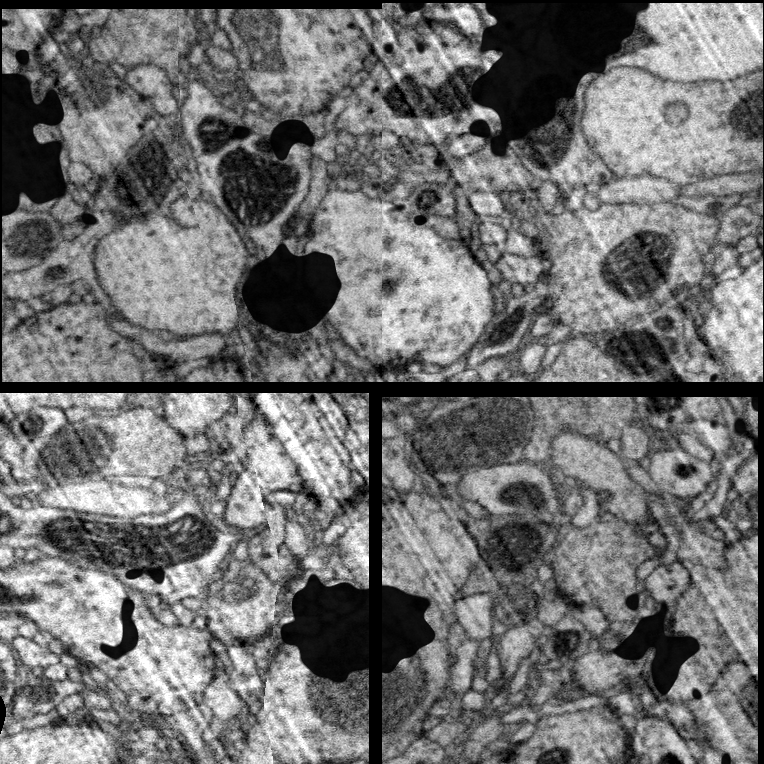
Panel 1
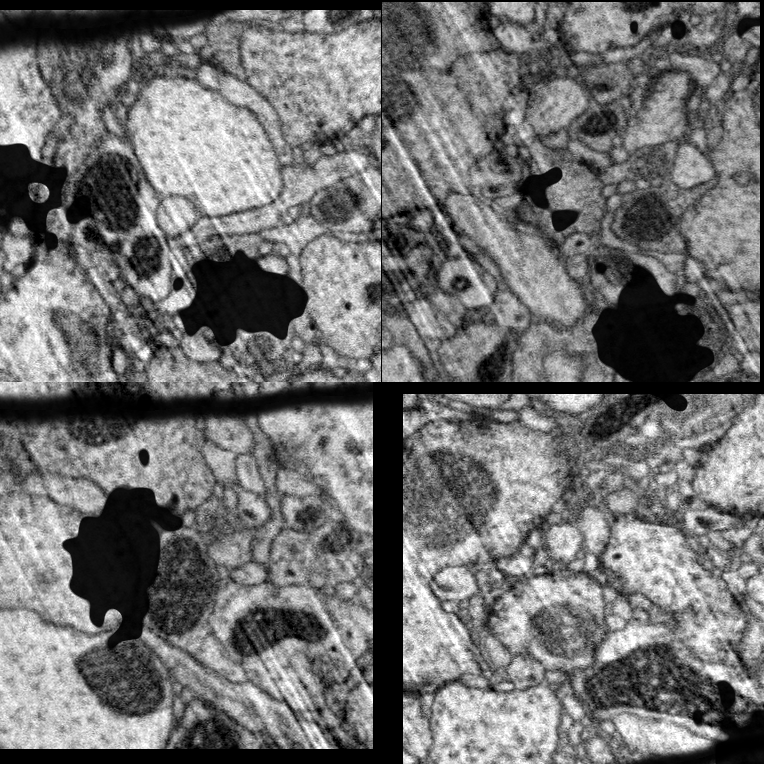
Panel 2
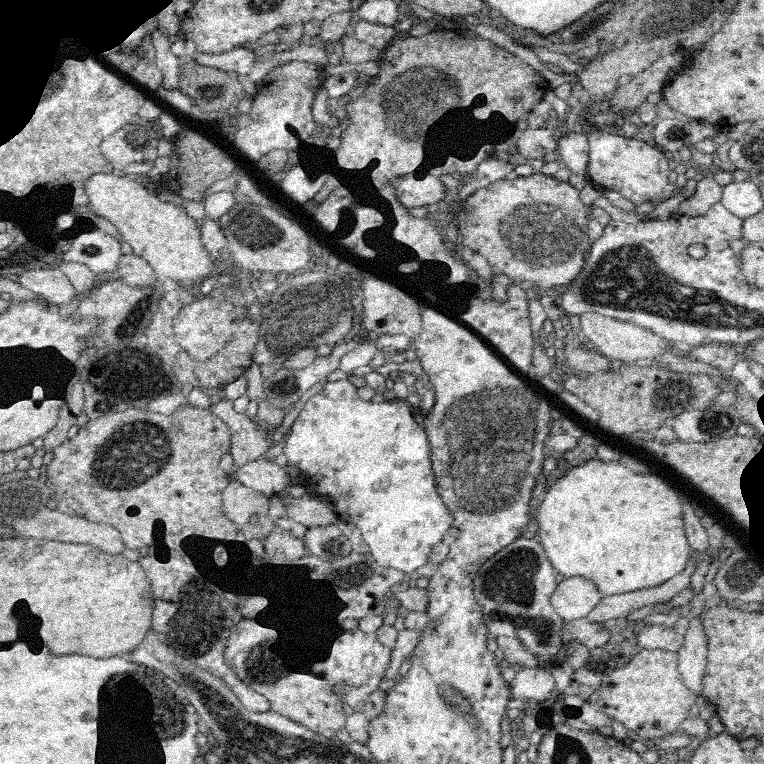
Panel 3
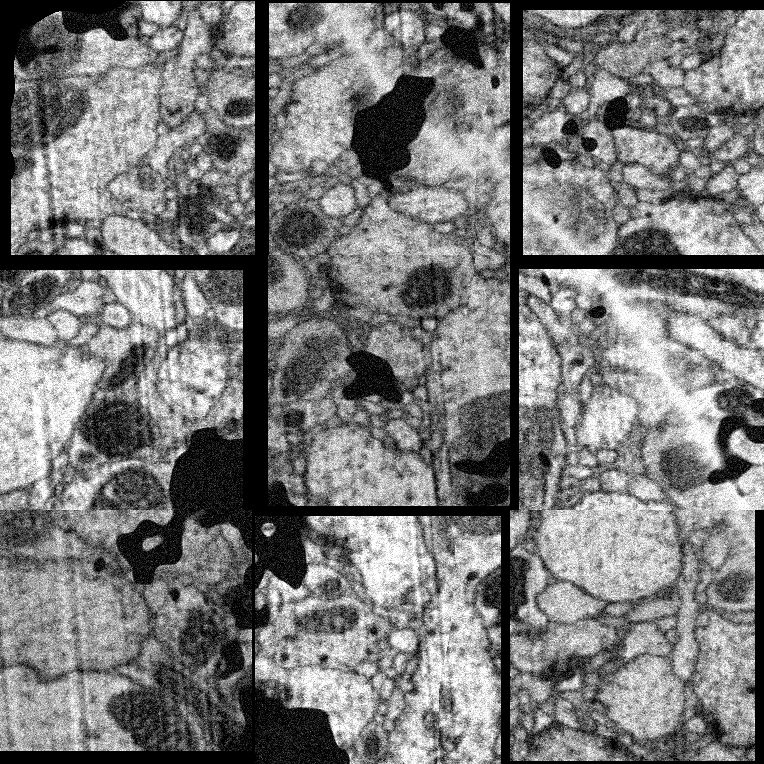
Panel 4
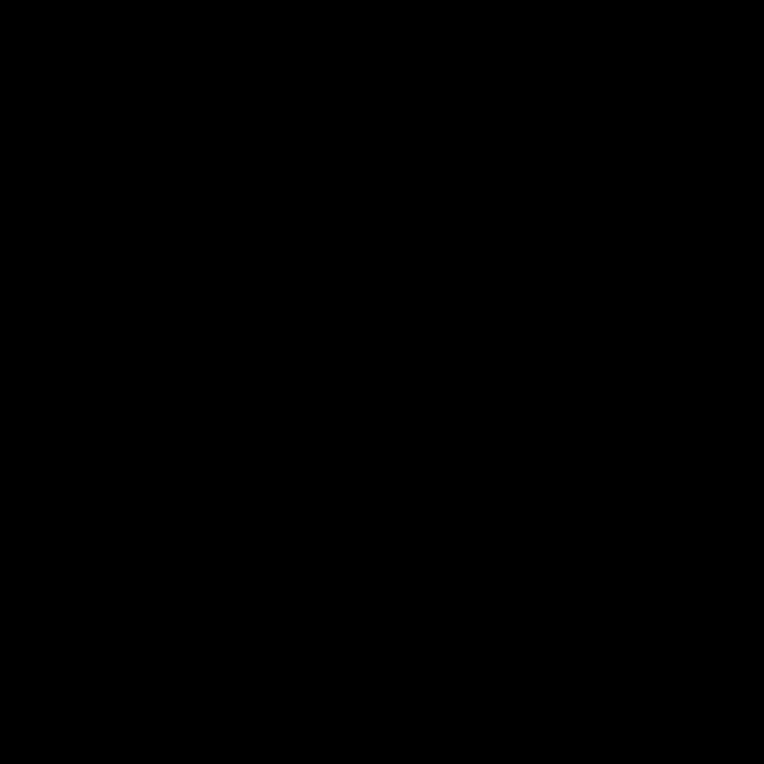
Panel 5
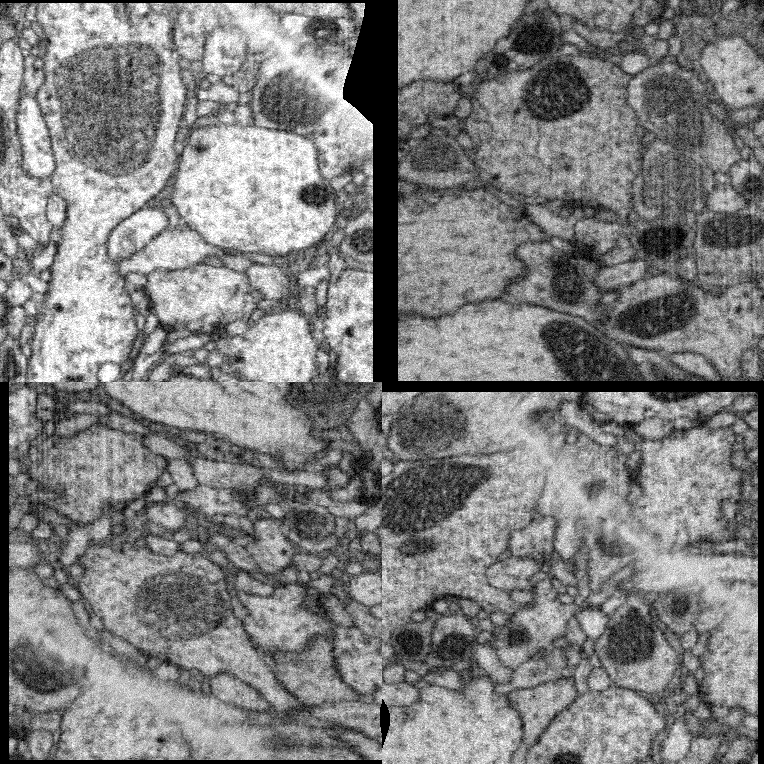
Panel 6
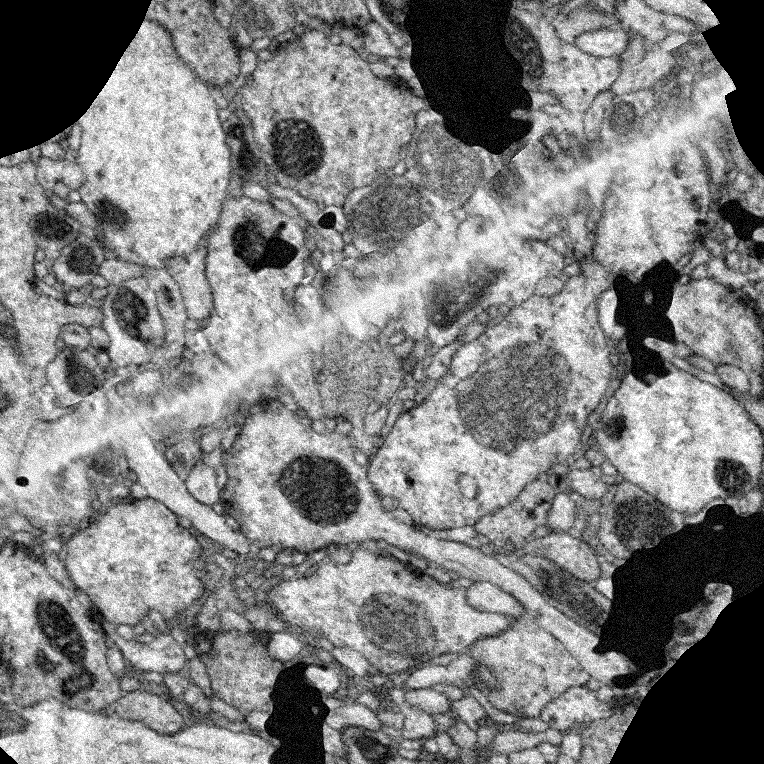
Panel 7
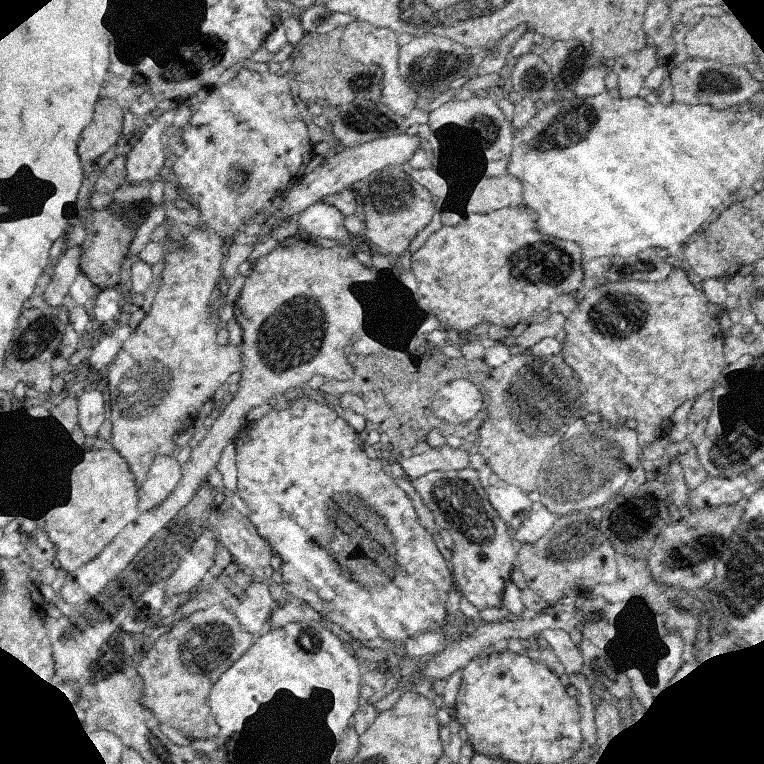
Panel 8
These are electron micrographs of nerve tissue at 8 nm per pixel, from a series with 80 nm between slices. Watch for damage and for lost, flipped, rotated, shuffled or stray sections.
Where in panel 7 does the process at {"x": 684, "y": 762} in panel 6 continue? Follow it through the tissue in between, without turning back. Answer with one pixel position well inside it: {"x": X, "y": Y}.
{"x": 297, "y": 379}

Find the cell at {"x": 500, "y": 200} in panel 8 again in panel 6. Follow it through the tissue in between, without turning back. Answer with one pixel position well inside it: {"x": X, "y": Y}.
{"x": 537, "y": 708}

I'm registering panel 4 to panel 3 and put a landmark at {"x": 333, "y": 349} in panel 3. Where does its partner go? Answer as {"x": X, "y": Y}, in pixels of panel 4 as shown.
{"x": 338, "y": 383}

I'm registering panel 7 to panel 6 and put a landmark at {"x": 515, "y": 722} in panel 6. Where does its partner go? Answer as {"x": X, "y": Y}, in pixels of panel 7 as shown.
{"x": 177, "y": 241}

